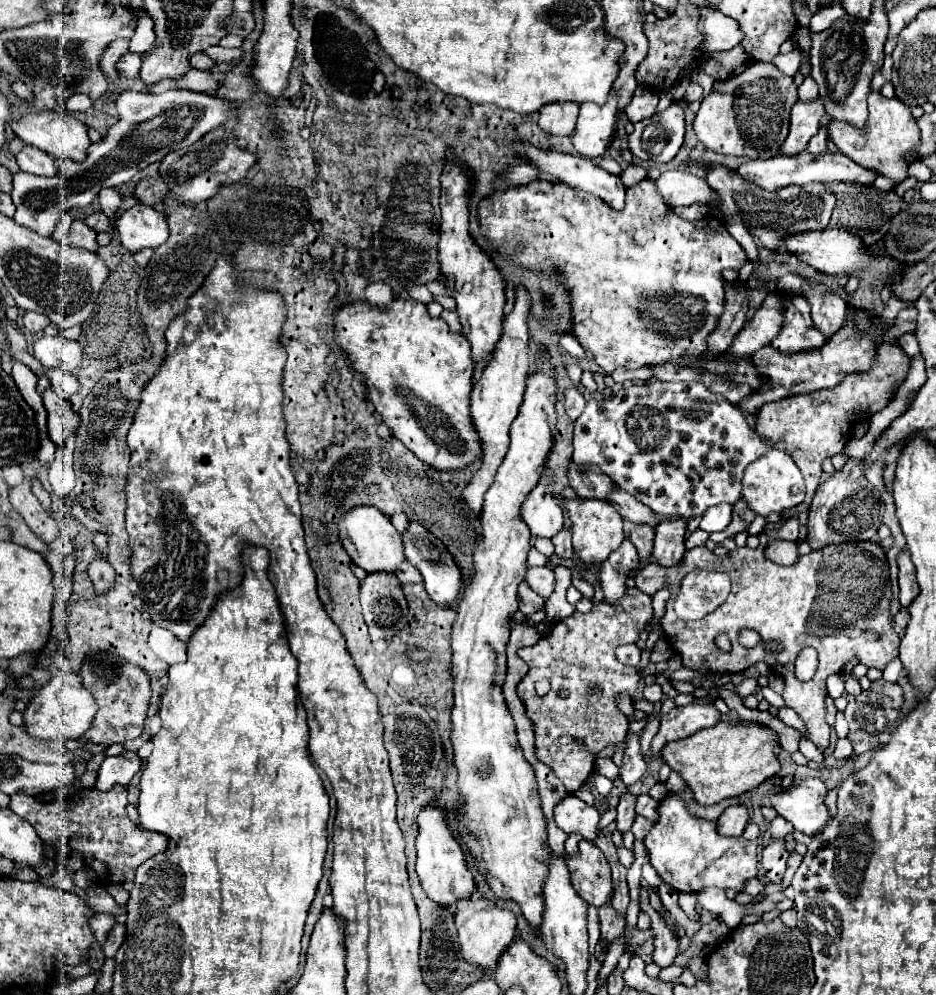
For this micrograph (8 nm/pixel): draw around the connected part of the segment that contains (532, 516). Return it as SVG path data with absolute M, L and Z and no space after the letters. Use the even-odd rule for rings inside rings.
M541 474L539 484L523 502L521 518L531 528L531 536L553 538L563 528L563 508L559 498L553 494L553 476Z

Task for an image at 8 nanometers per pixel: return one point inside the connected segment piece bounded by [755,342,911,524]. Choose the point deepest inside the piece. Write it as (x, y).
(818, 426)

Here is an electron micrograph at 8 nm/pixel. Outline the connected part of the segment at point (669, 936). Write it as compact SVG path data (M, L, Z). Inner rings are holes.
M641 886L639 903L643 911L651 916L651 930L653 930L653 938L655 938L653 962L659 964L661 968L665 968L665 966L673 964L673 958L679 952L679 936L665 924L661 914L650 906L649 894L646 891L647 889Z

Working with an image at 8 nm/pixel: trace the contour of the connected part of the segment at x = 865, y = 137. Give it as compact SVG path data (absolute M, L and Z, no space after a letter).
M871 90L869 94L869 118L861 130L845 124L845 122L831 122L829 134L833 142L839 146L839 150L855 160L857 164L863 164L863 168L875 168L881 176L889 178L893 184L901 184L909 178L907 174L907 158L915 148L919 146L919 126L915 118L911 116L911 108L905 106L901 100L891 98L887 100L883 94L877 94Z

